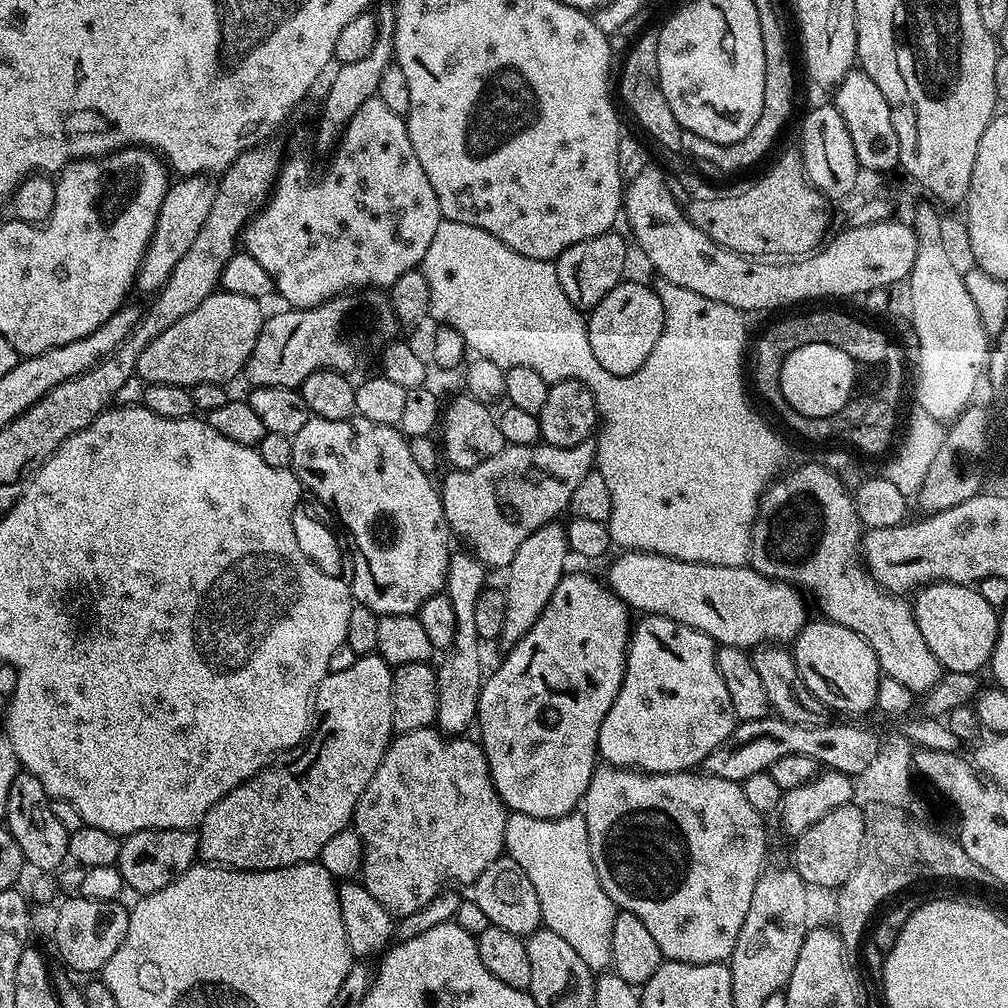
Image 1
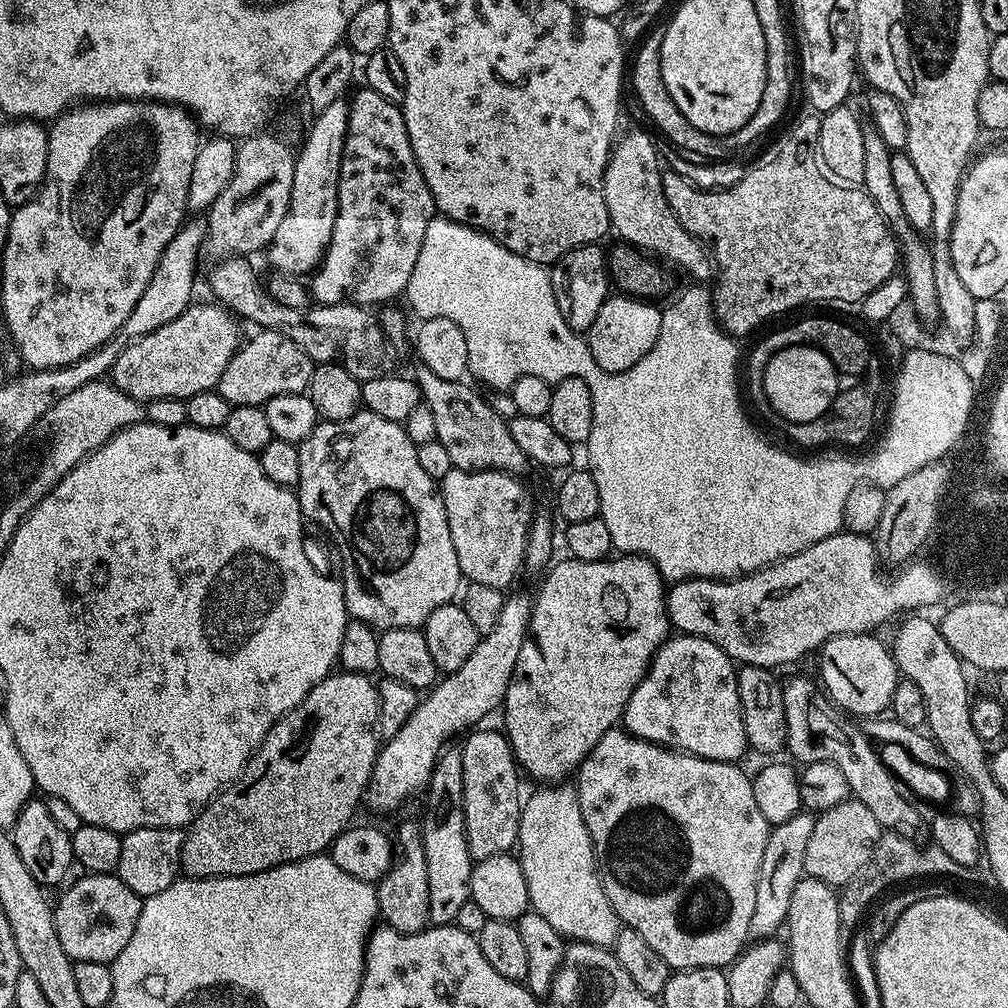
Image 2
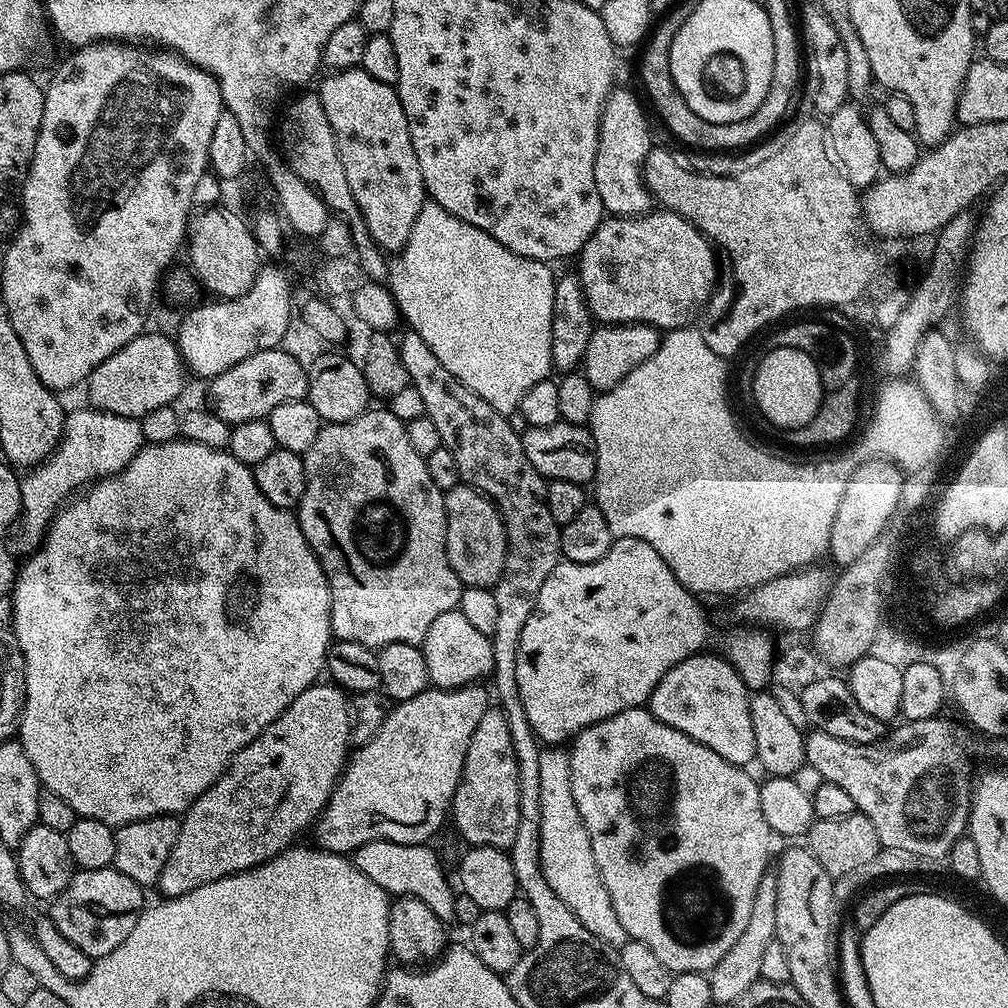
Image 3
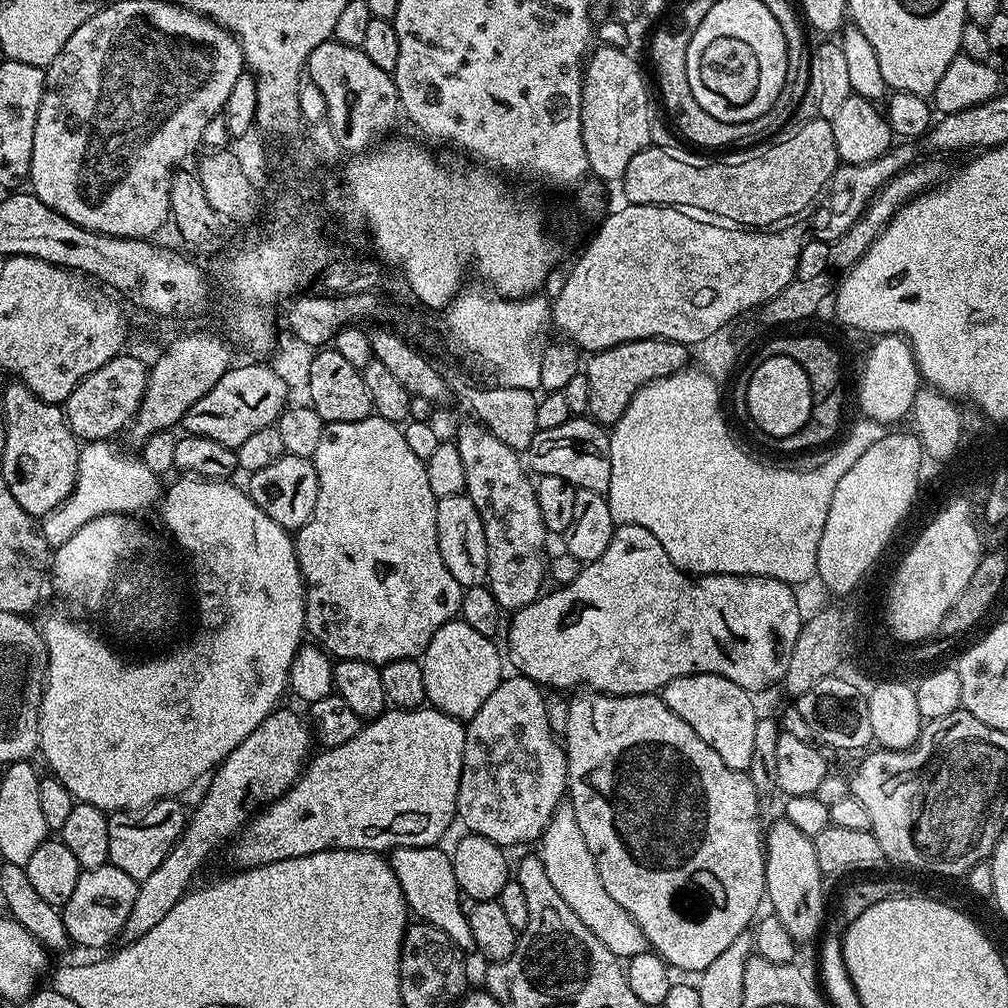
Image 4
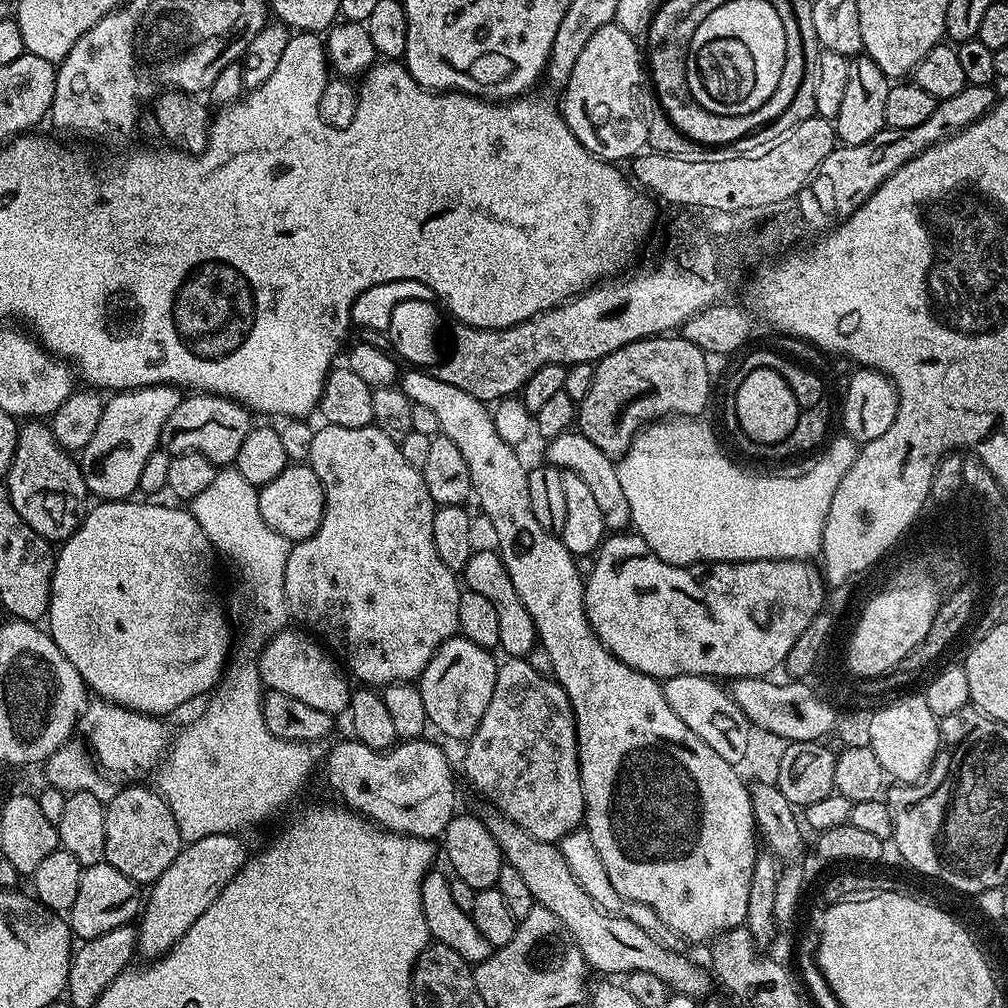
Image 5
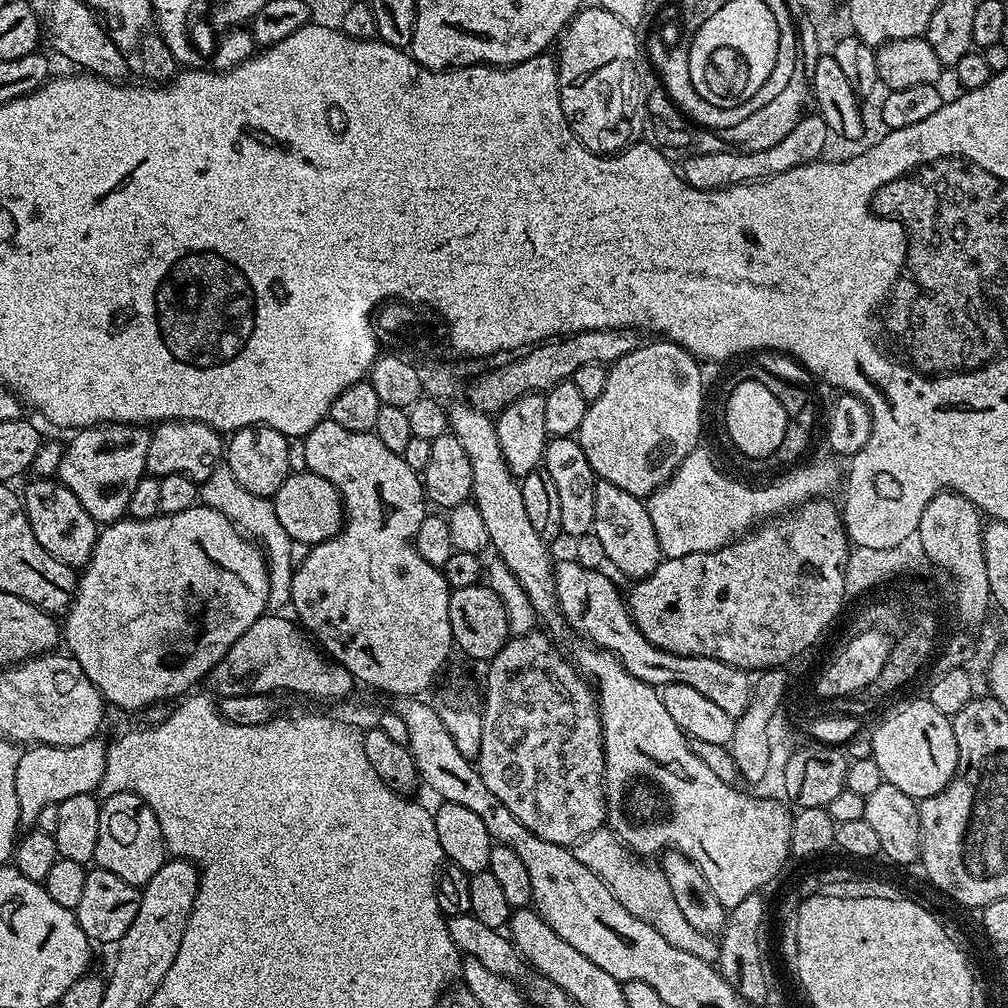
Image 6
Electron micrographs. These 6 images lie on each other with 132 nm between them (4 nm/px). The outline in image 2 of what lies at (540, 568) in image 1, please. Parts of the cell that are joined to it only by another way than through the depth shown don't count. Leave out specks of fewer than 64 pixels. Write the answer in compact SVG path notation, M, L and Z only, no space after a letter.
M515 592L505 595L498 626L481 635L478 646L474 646L474 654L470 654L470 658L466 658L466 663L458 666L458 670L447 673L433 684L425 695L429 696L417 703L414 714L406 718L402 730L398 730L394 738L383 741L376 753L372 781L366 793L366 804L374 811L392 812L402 807L411 796L419 792L421 795L428 787L436 759L446 745L455 741L452 739L459 732L464 734L475 729L483 716L490 715L495 708L497 711L503 705L514 666L518 666L518 654L522 654L524 638L528 635L528 625L532 622L533 597L524 592Z

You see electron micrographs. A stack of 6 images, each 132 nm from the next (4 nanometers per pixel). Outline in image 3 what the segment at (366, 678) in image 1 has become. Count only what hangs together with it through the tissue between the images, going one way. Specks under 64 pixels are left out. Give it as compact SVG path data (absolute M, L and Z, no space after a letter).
M317 682L302 690L302 694L286 706L277 720L270 722L270 726L266 726L254 742L247 744L228 763L228 768L217 778L214 786L206 789L183 813L178 842L174 842L174 850L170 850L166 866L162 866L158 881L159 895L167 898L190 894L190 890L218 882L218 878L257 868L259 864L265 864L293 847L299 841L296 839L315 825L316 819L328 805L336 783L340 781L350 755L353 723L350 696L343 688L331 682Z

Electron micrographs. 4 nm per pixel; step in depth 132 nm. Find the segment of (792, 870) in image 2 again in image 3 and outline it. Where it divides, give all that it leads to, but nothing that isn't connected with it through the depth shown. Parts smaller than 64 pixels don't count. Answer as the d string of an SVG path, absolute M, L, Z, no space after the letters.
M775 871L765 872L762 882L758 882L758 890L754 893L754 906L750 909L750 918L746 921L746 930L742 930L738 942L722 954L722 958L707 973L710 982L710 994L713 1005L731 1006L750 986L754 986L760 979L762 958L766 954L766 946L776 939L776 923L778 922L778 878Z

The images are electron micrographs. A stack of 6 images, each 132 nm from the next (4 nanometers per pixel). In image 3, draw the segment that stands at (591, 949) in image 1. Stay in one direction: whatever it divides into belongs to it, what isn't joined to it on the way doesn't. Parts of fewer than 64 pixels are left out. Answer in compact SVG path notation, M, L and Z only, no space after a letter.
M544 746L540 750L538 790L542 870L546 882L550 882L550 890L554 890L554 894L558 894L558 898L562 898L562 902L574 910L578 922L582 922L582 926L586 926L594 938L602 938L602 942L619 950L630 937L614 910L614 902L610 902L610 894L606 894L606 886L594 862L594 850L590 850L590 834L586 834L582 814L578 814L578 806L574 803L574 790L570 786L571 757L571 751L564 746Z

